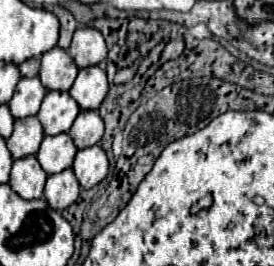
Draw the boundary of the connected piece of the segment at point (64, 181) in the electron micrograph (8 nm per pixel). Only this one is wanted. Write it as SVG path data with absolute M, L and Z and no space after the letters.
M63 170L63 172L51 174L47 178L43 196L49 202L49 206L53 206L53 210L63 212L77 200L79 192L81 192L81 186L79 186L73 170Z

